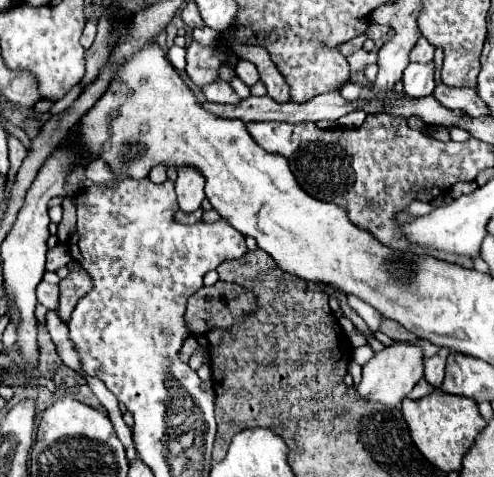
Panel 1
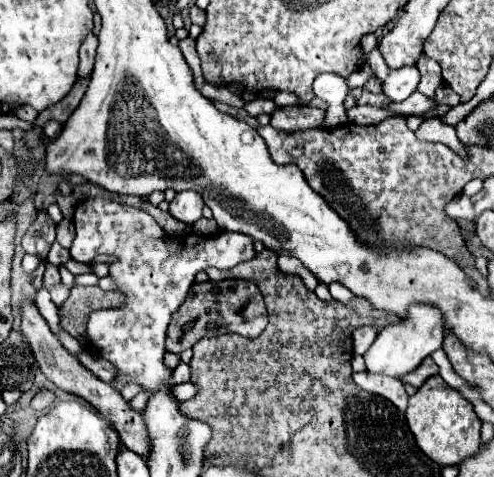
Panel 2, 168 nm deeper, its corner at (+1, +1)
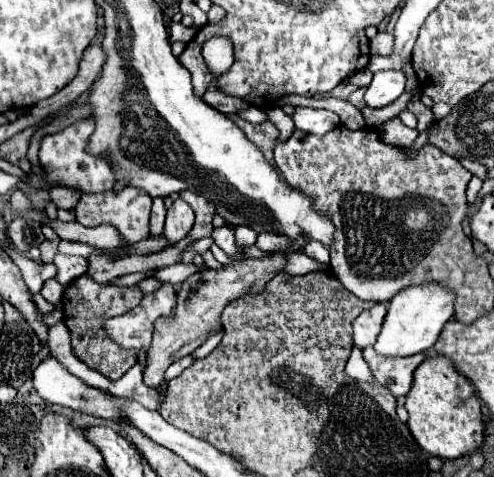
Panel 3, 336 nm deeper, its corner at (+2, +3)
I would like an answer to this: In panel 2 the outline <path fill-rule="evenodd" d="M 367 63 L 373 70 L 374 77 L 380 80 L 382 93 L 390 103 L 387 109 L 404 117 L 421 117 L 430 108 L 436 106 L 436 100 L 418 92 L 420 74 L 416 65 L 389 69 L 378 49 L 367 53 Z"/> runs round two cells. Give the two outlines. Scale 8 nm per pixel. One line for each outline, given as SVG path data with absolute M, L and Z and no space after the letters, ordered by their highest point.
M378 49L371 50L367 56L368 66L373 70L374 77L380 80L382 93L388 97L390 103L403 102L415 92L420 83L420 74L416 65L389 69Z
M416 89L403 102L389 103L387 109L396 115L403 115L404 117L421 117L421 115L428 112L430 108L436 106L436 100L424 96Z

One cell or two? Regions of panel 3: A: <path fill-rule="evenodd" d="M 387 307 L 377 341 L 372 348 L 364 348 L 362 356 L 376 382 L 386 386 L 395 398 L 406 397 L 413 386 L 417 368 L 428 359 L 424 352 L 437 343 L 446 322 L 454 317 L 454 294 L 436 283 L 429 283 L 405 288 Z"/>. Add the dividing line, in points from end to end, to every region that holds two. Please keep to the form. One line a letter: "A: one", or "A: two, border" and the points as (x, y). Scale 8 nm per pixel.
A: two, border (372, 347), (378, 354), (386, 357), (403, 358), (421, 351), (423, 352)

